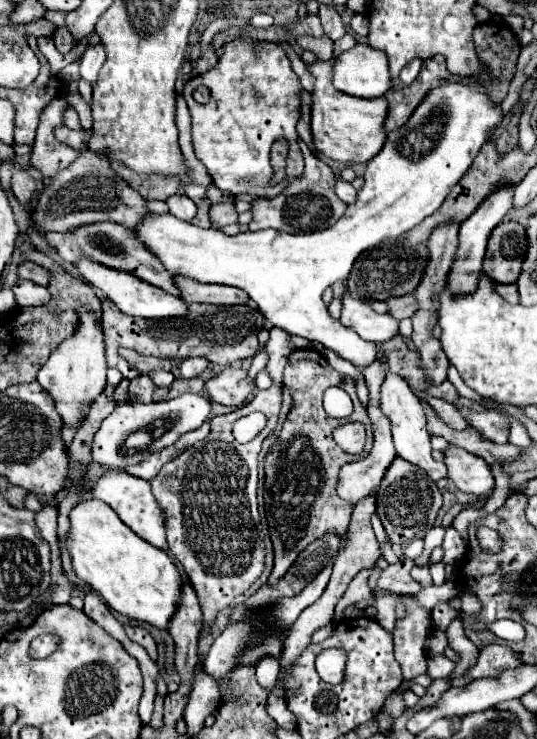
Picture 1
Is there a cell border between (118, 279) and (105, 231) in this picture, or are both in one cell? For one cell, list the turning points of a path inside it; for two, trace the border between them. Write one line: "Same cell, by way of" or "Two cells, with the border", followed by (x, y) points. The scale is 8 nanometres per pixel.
Two cells, with the border (74, 263), (81, 257), (88, 257), (104, 266), (109, 266), (109, 269), (126, 270), (127, 273), (132, 273), (135, 277), (157, 286)

